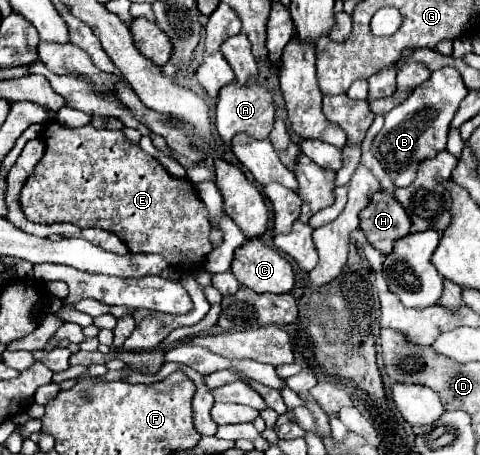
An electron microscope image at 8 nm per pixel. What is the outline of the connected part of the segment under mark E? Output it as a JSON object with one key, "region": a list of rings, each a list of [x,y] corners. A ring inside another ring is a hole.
{"region":[[[48,122],[42,140],[46,142],[46,152],[20,192],[20,208],[30,222],[70,222],[78,228],[102,228],[114,232],[126,246],[130,246],[130,252],[158,252],[166,256],[170,266],[184,264],[182,270],[192,270],[192,266],[198,270],[202,266],[214,246],[208,238],[210,224],[206,222],[206,210],[202,210],[202,202],[198,202],[192,182],[170,176],[156,158],[148,156],[140,144],[130,142],[122,130],[94,130],[90,124],[68,128],[58,122]]]}

